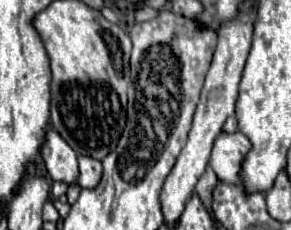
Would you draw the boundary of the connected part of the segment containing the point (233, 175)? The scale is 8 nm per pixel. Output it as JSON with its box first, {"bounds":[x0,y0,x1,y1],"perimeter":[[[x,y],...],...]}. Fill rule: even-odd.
{"bounds":[209,132,249,184],"perimeter":[[[221,132],[213,144],[209,164],[221,182],[241,184],[241,162],[245,162],[245,154],[249,154],[249,138],[245,134]]]}

